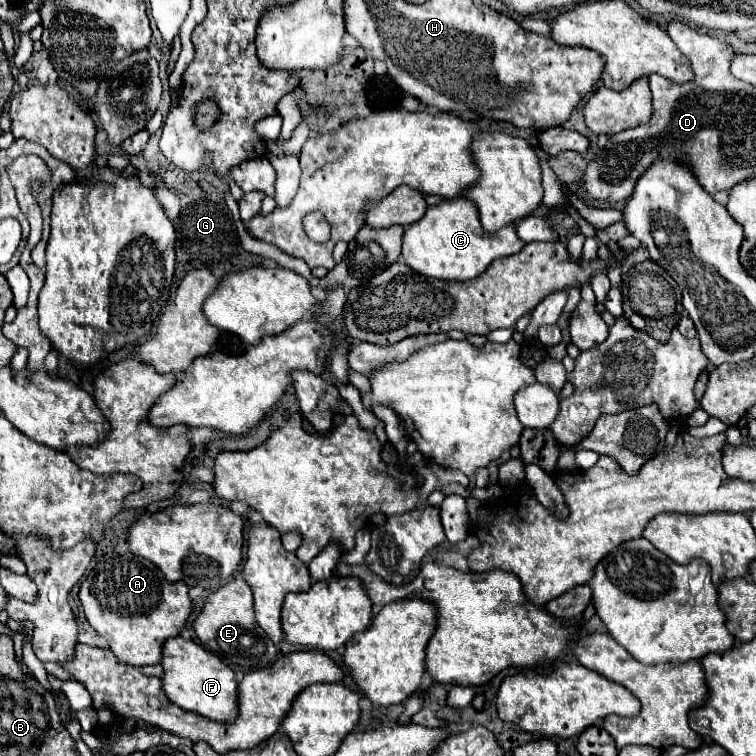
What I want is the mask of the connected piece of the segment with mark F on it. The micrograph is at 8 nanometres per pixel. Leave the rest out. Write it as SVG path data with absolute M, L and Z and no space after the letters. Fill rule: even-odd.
M183 637L167 639L163 645L163 691L171 703L179 705L185 711L193 711L205 719L217 723L235 721L239 715L237 705L237 679L229 665L225 665L215 653L197 645L195 641L185 641Z

